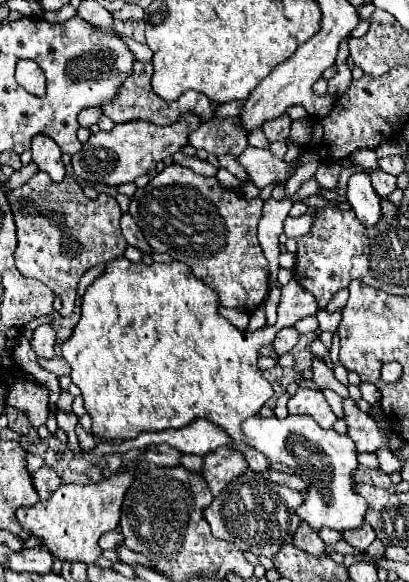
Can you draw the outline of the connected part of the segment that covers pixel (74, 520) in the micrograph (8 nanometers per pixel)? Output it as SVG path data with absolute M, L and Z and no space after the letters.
M131 463L127 471L119 471L105 481L95 485L61 485L47 501L39 501L33 507L17 509L17 521L23 529L31 533L31 537L39 539L39 547L47 547L55 559L61 561L79 561L79 563L95 563L101 557L99 537L107 531L117 529L121 515L121 501L131 485L135 475L135 465Z

